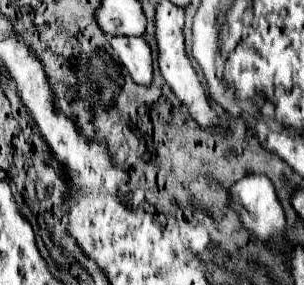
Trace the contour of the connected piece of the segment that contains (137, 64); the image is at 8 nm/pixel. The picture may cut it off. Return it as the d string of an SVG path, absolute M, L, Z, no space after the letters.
M116 35L110 39L112 49L128 69L130 77L140 85L152 83L152 57L150 47L144 41L144 37L128 37L128 35Z

